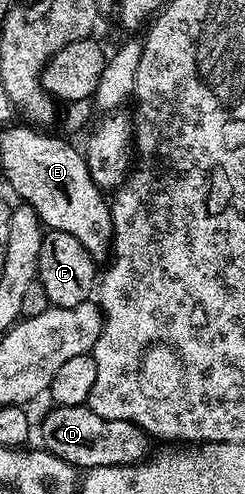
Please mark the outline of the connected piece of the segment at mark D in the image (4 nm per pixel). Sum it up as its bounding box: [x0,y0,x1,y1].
[40,404,150,470]

